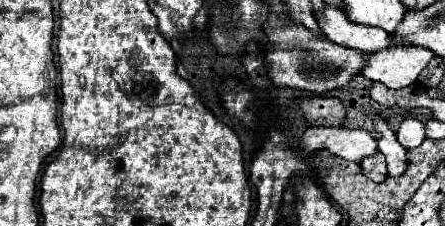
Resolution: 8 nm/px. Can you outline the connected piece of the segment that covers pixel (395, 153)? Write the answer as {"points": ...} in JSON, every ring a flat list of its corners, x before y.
{"points":[[383,118,379,122,373,122,373,130,379,134,379,152,387,158,389,176,401,176,407,168,407,156,405,148,397,140,397,134,387,126]]}

